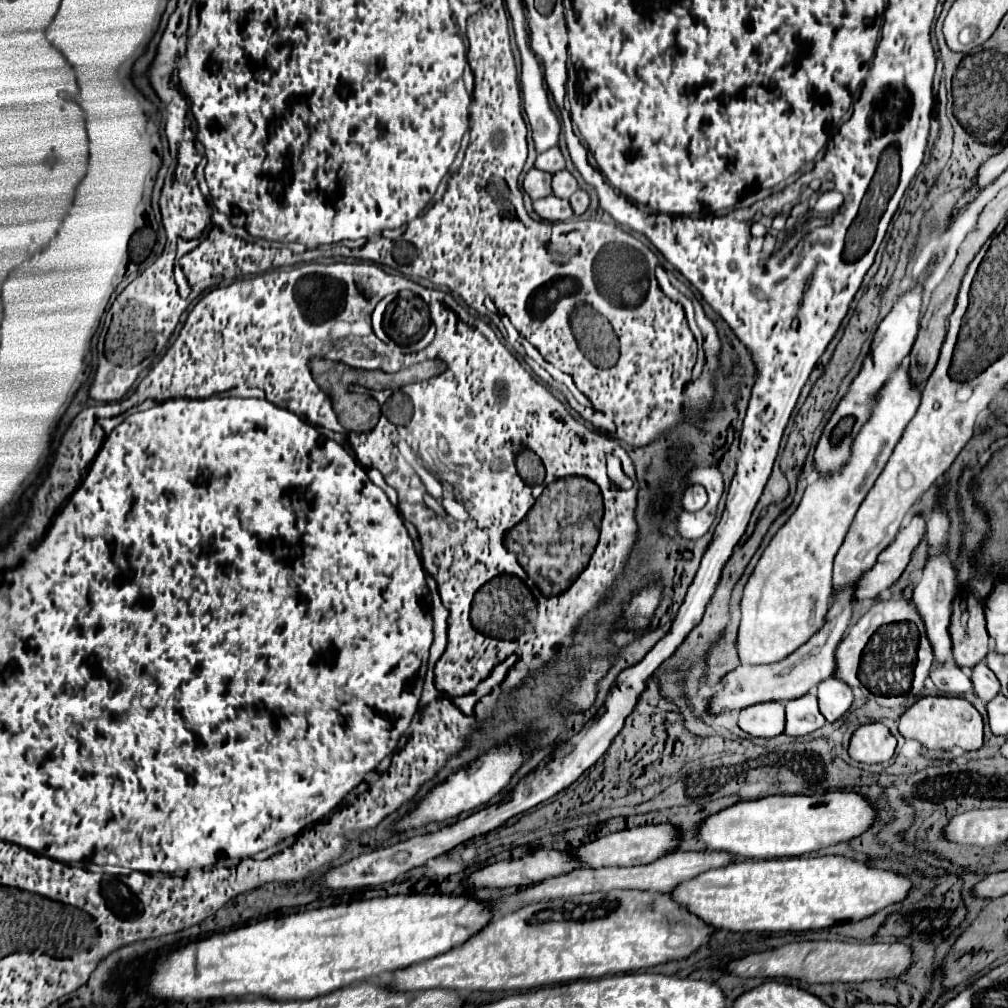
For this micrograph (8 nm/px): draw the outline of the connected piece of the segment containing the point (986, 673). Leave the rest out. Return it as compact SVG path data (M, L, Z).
M979 663L977 667L973 667L971 681L975 685L977 697L985 703L989 703L999 693L999 679L993 675L993 671L985 663Z

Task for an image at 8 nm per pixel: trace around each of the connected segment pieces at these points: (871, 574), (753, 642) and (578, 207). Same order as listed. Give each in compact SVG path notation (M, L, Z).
M915 515L911 523L901 529L895 541L879 555L875 567L865 571L865 575L855 583L855 601L875 599L885 589L889 589L909 563L909 557L925 533L925 521Z
M907 363L893 373L889 383L885 383L881 391L881 399L873 405L873 413L869 423L865 423L853 439L853 449L851 449L851 459L843 467L841 473L837 475L827 475L827 477L817 477L817 481L805 489L803 499L797 507L797 511L789 517L789 521L777 531L777 535L771 539L767 549L763 551L755 571L751 573L747 585L745 585L745 595L741 601L741 625L737 631L737 653L739 661L747 665L769 665L785 659L793 651L797 651L803 643L807 643L809 637L813 637L823 625L825 625L825 615L829 611L831 603L831 571L833 571L833 557L839 551L847 529L853 521L853 515L857 513L859 505L863 503L865 495L881 475L883 467L887 465L897 441L901 439L907 423L913 419L921 399L921 389L913 387L909 383L909 369Z
M579 189L579 191L573 193L573 197L569 199L569 203L571 203L575 215L583 215L587 211L587 207L589 207L589 195L583 189Z

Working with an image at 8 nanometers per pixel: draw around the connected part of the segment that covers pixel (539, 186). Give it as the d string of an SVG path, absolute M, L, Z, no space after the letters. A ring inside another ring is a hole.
M531 169L525 175L523 189L531 197L531 201L547 197L551 193L551 173L545 173L545 171L539 171L539 169Z

